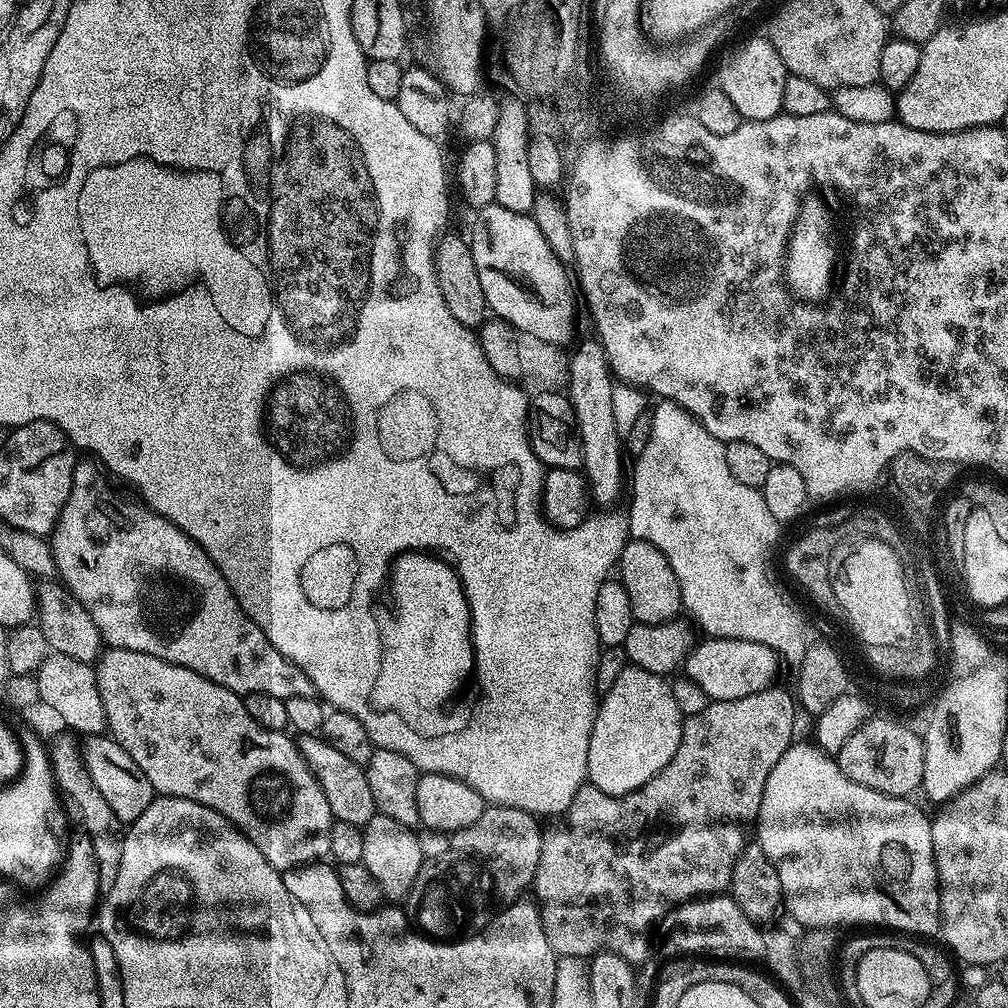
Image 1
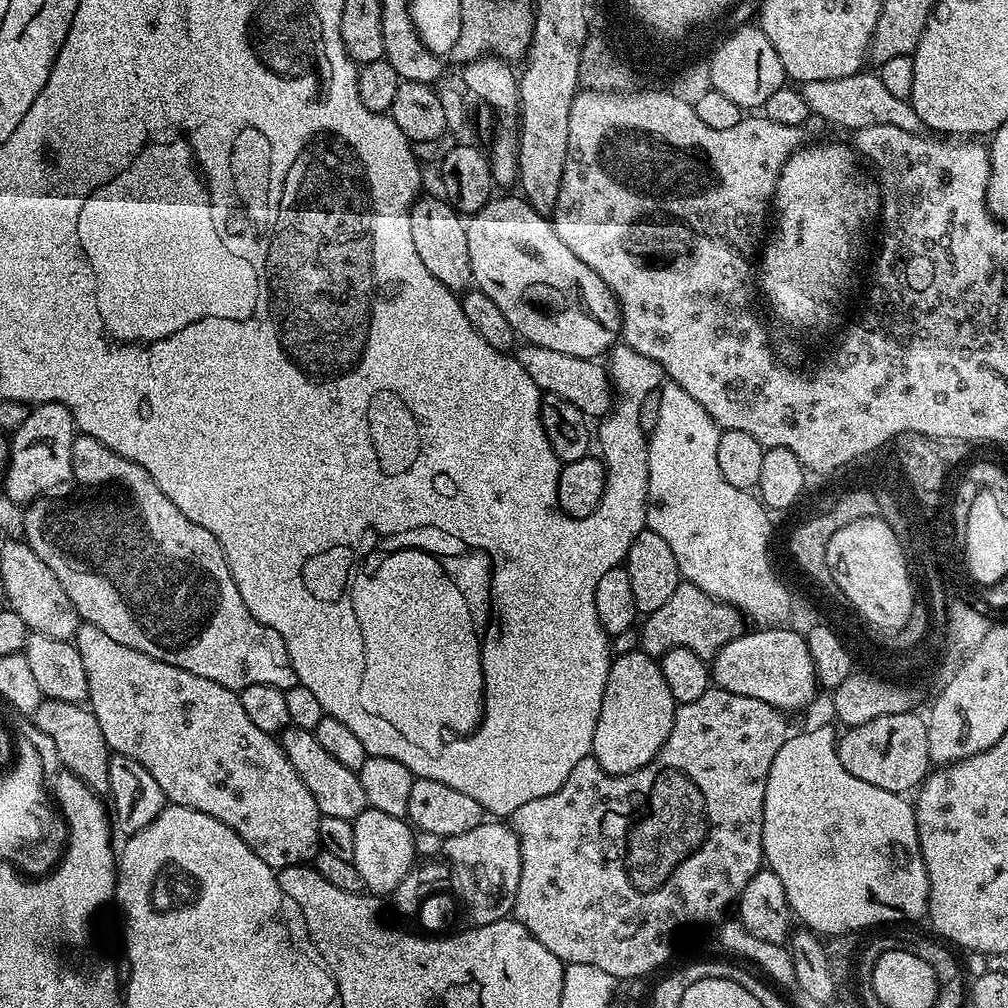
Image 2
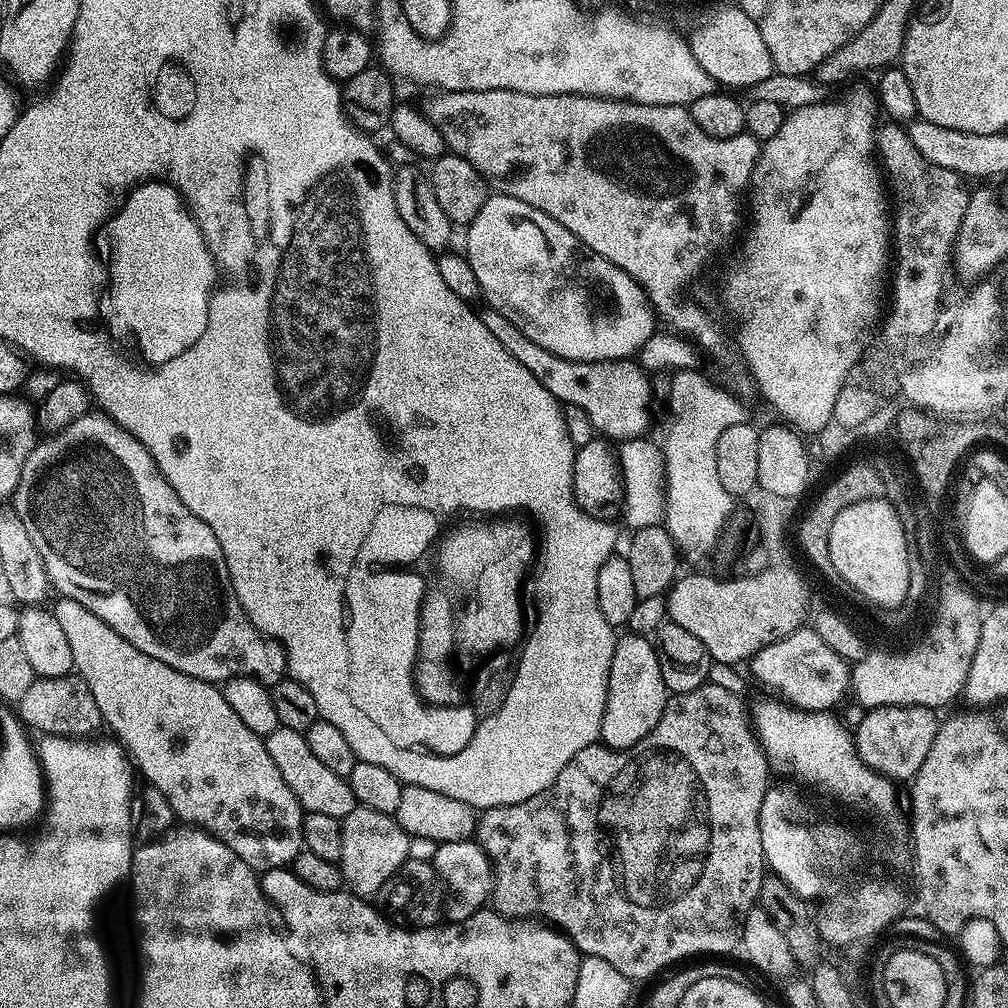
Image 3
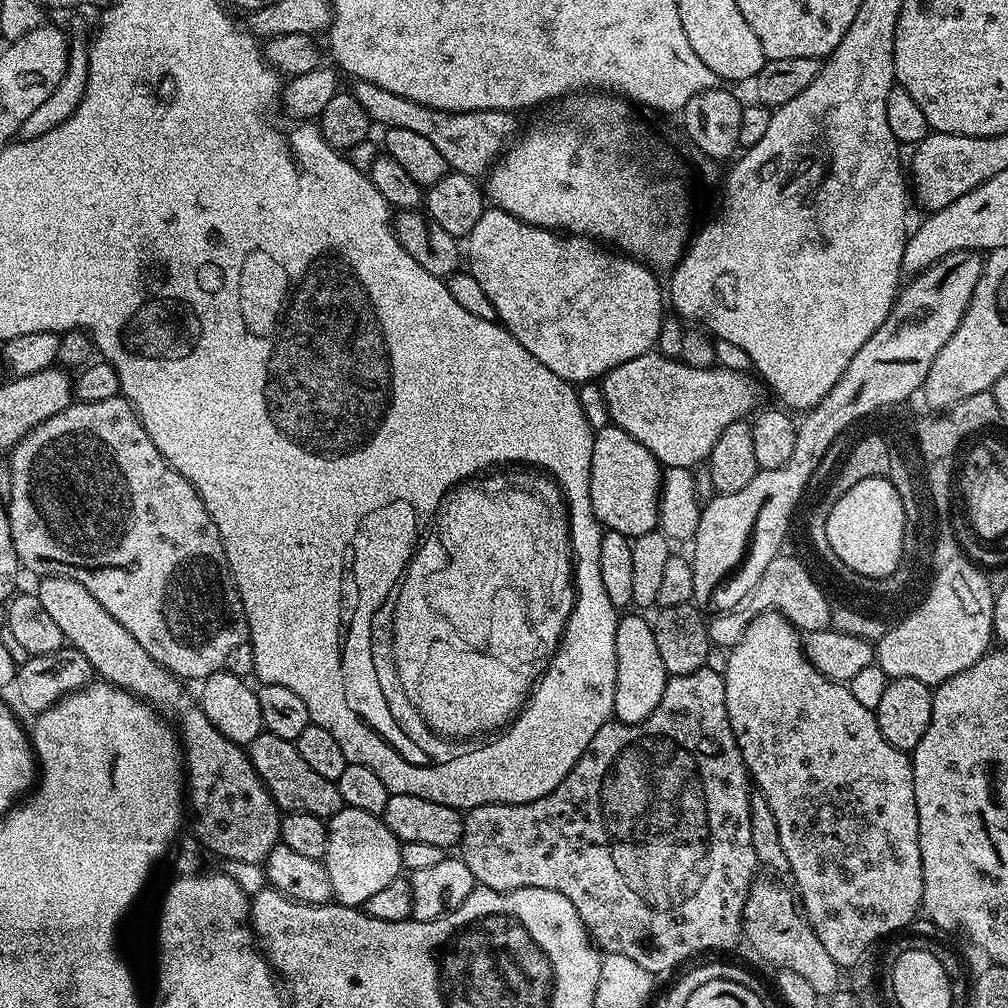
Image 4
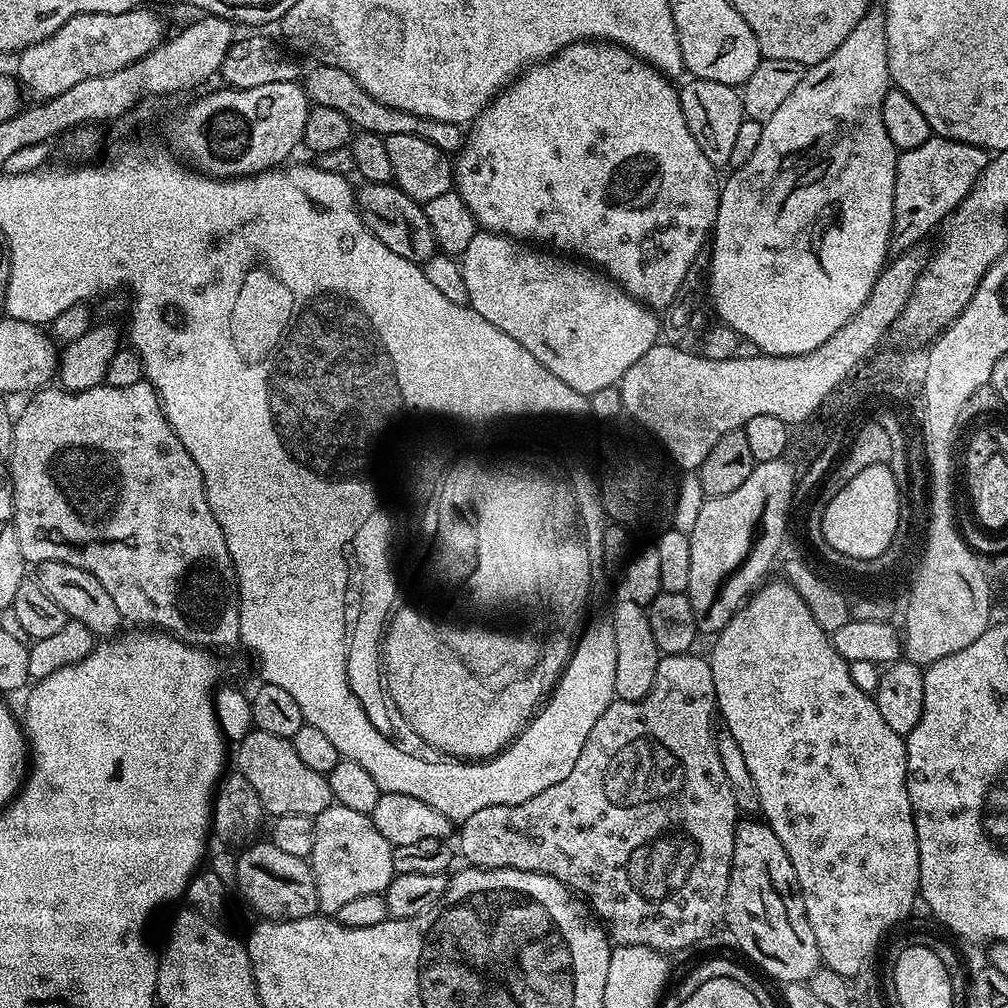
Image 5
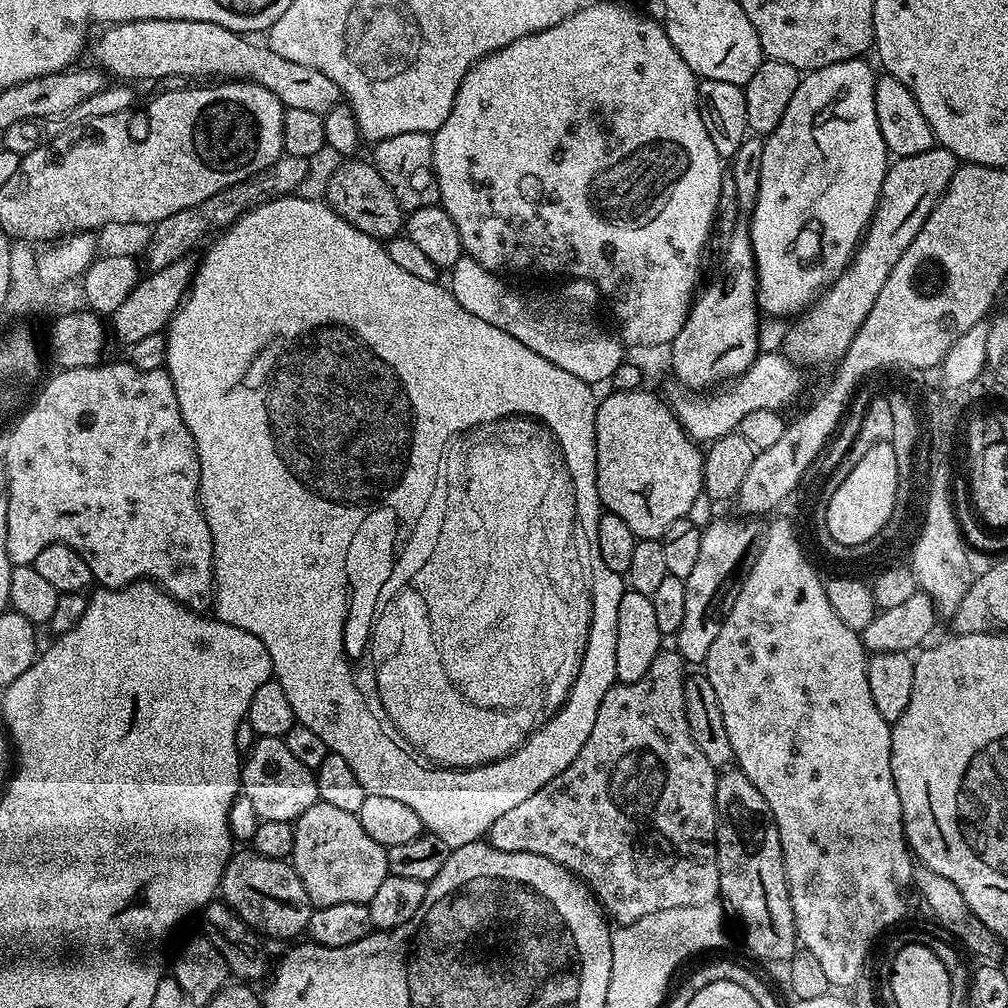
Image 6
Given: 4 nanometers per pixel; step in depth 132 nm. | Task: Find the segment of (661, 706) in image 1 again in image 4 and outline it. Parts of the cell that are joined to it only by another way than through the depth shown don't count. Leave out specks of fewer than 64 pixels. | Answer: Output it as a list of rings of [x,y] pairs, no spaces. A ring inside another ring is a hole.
[[[621,615],[616,622],[614,634],[614,654],[616,655],[616,681],[614,682],[615,719],[621,724],[637,724],[650,714],[666,690],[669,675],[658,651],[658,642],[654,638],[651,619],[643,620],[640,616]]]

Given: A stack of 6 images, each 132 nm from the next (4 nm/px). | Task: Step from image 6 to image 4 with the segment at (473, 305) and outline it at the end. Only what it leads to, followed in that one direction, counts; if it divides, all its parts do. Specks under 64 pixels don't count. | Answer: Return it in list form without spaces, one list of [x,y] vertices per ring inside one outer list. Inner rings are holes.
[[[495,206],[485,207],[482,218],[478,218],[474,230],[470,230],[470,234],[466,238],[467,271],[471,272],[474,278],[478,278],[478,286],[482,286],[482,290],[486,290],[486,298],[490,298],[496,311],[496,320],[503,324],[510,334],[514,334],[514,338],[518,338],[518,342],[522,342],[522,346],[526,346],[526,350],[530,350],[530,354],[534,354],[534,358],[538,358],[538,362],[542,362],[542,366],[546,366],[546,370],[554,370],[554,374],[558,374],[558,378],[576,386],[599,381],[607,376],[610,370],[622,366],[622,362],[630,362],[630,358],[638,358],[642,354],[653,351],[657,347],[659,330],[666,317],[666,311],[664,311],[666,296],[665,293],[664,296],[660,293],[660,284],[656,281],[657,273],[649,265],[635,258],[617,254],[615,251],[612,251],[613,253],[603,252],[600,248],[603,247],[598,246],[597,241],[591,238],[539,228],[522,222]]]

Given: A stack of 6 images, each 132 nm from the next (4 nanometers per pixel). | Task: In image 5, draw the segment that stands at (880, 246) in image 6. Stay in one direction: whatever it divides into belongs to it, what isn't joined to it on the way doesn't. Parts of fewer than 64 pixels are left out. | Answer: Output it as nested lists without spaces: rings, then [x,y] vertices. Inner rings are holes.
[[[935,134],[922,142],[922,146],[900,152],[896,157],[891,251],[902,253],[919,245],[923,236],[930,235],[932,231],[935,233],[953,210],[968,197],[976,185],[976,179],[986,170],[989,159],[989,153],[983,148],[947,140]]]

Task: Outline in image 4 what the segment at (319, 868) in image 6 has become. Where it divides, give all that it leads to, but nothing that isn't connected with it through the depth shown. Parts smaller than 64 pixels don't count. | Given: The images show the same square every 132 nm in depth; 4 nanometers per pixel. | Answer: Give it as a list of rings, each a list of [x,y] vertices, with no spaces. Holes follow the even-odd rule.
[[[347,806],[340,809],[338,814],[334,814],[327,821],[328,826],[328,841],[326,842],[326,854],[324,855],[324,869],[330,880],[330,886],[332,887],[332,900],[338,904],[345,904],[348,908],[360,908],[366,903],[371,896],[374,895],[377,890],[383,890],[386,886],[390,886],[390,882],[394,882],[401,875],[402,869],[400,866],[400,846],[402,841],[396,837],[391,830],[384,825],[383,819],[380,816],[370,814],[366,810],[358,810],[357,808],[349,808]]]

